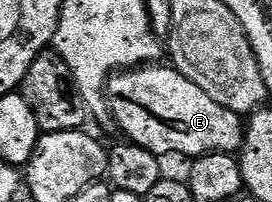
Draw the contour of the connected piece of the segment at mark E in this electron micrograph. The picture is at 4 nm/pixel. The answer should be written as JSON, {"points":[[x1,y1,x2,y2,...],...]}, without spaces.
{"points":[[138,66,132,70,122,70,109,77,109,82,105,85,105,95,109,102,109,115,112,123,114,125,117,123,118,126,129,135,126,137,128,137,132,143,143,146,162,158,168,158,172,152,177,156,189,156,188,158,207,156,211,152,228,152,230,154,240,153,241,149,245,146,245,129,247,127,242,113,227,110,227,106,219,106,219,102,215,102,215,98,211,98,211,94,203,94,203,90,199,90,199,86,195,86,195,82,191,82,182,72,178,72,176,68,172,66,166,66,166,68,157,67,161,66]]}

